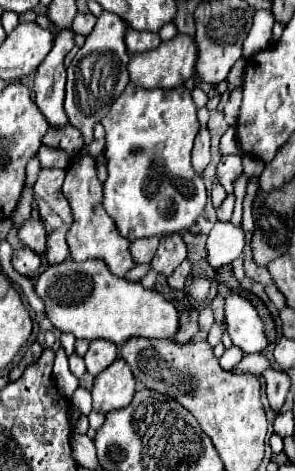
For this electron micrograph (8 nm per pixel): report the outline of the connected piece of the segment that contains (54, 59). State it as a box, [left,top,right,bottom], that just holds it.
[35,29,73,129]

